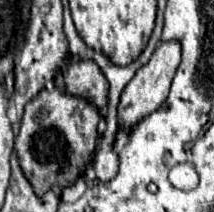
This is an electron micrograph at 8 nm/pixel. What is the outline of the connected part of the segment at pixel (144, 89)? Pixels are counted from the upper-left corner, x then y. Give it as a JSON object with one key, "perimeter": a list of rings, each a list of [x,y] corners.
{"perimeter":[[[166,40],[160,42],[160,46],[156,48],[154,56],[150,58],[150,62],[146,66],[142,66],[136,76],[132,78],[132,82],[124,88],[122,98],[120,98],[120,106],[118,106],[118,114],[120,114],[120,126],[134,126],[136,122],[140,122],[144,116],[148,116],[150,112],[154,112],[156,108],[160,108],[168,96],[172,78],[178,70],[182,58],[182,46],[178,44],[178,40]]]}

